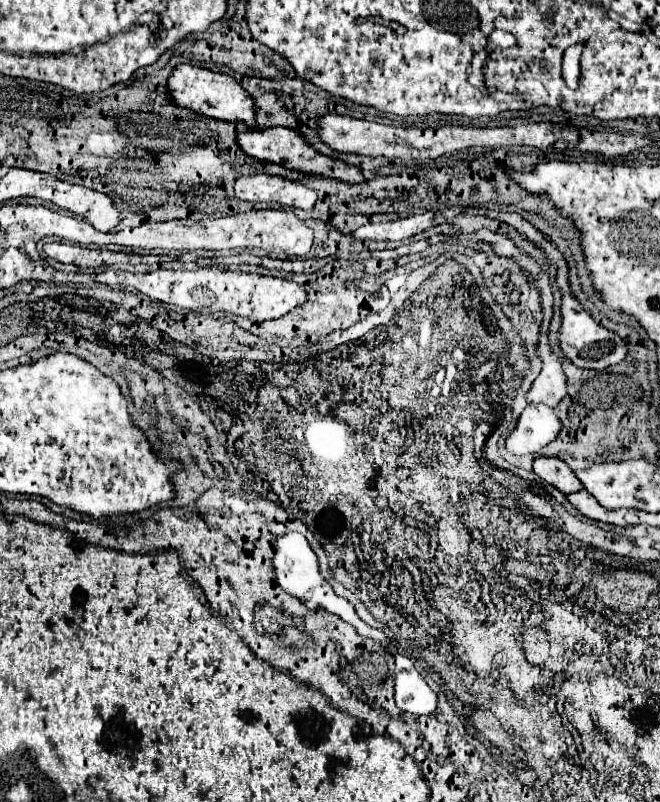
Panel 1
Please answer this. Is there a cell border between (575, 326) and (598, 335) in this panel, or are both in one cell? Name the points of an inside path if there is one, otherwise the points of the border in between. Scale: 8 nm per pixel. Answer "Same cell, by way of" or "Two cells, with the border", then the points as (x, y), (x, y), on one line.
Same cell, by way of (588, 328)

